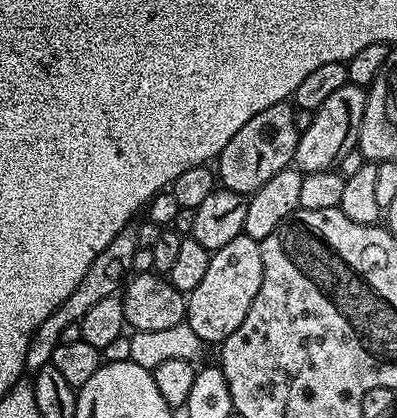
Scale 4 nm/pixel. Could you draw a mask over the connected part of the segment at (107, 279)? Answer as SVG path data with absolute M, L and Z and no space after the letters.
M125 229L117 233L117 237L113 237L113 241L109 241L109 245L105 245L105 249L97 253L97 257L93 257L93 265L89 265L89 273L81 277L77 289L73 289L73 293L69 293L69 297L65 297L65 301L61 301L61 305L57 305L57 309L53 309L53 313L49 313L49 317L45 317L45 321L41 321L41 325L37 325L37 329L31 334L27 345L28 372L34 373L48 366L53 357L53 349L64 338L63 331L70 327L72 330L85 317L85 313L93 309L93 305L105 301L105 297L116 294L124 286L125 280L132 274L133 255L138 248L135 231Z

